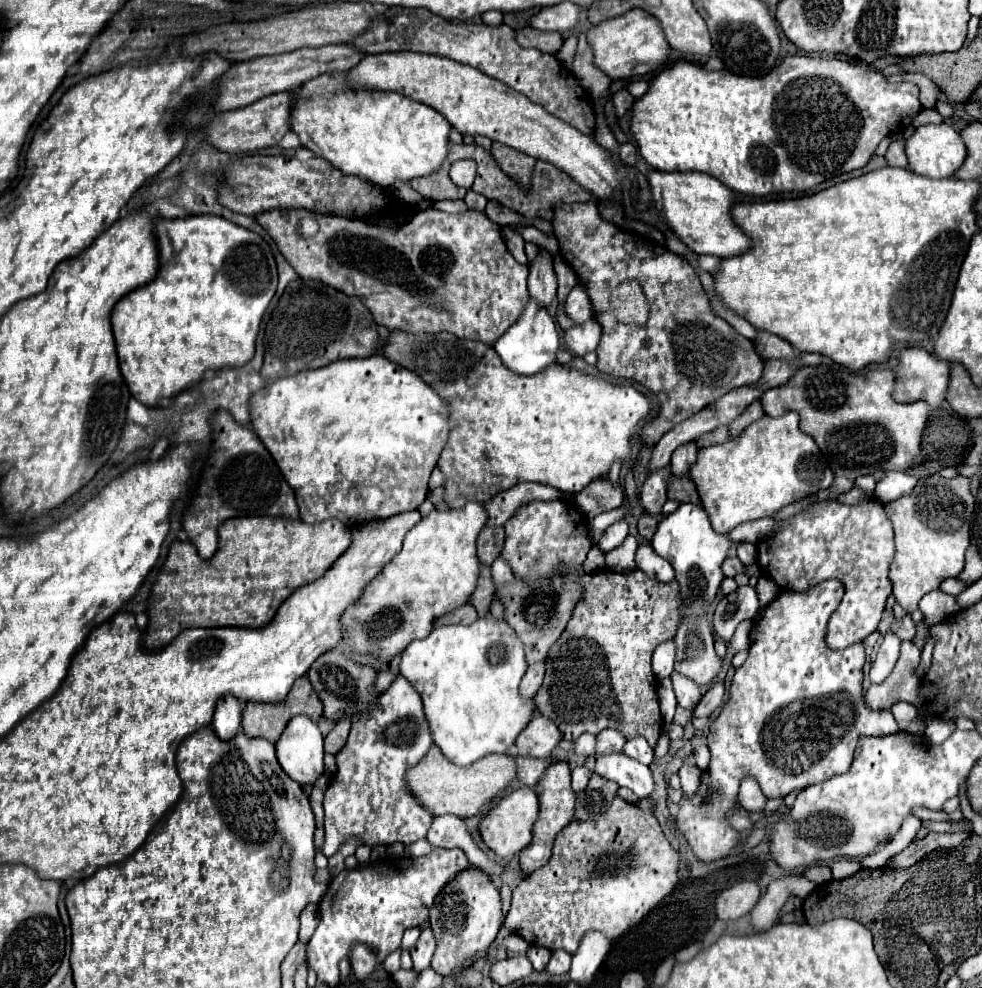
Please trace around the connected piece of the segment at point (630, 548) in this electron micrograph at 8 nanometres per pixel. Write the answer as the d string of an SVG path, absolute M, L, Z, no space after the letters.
M626 536L622 546L618 546L618 548L614 548L614 550L604 554L606 566L610 570L616 570L616 572L630 572L630 570L634 570L636 548L638 548L636 538L634 536Z

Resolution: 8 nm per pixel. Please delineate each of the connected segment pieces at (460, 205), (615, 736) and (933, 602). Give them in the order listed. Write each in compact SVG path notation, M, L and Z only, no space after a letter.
M444 200L444 202L436 202L434 204L434 208L438 208L438 210L442 210L442 212L466 212L468 208L466 208L466 204L464 204L464 200Z
M606 728L596 736L596 756L620 752L624 748L624 744L626 744L626 740L622 734L618 734L618 730Z
M934 590L920 600L920 610L930 624L938 624L944 620L944 616L956 612L956 602L954 596L948 596L942 590Z

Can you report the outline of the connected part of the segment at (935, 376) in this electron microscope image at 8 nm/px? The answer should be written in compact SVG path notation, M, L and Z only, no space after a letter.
M914 346L914 348L902 348L898 354L898 366L894 368L896 376L896 386L892 398L898 402L914 402L914 400L924 400L932 408L944 406L944 394L948 388L948 362L940 360L936 354L928 352L926 348Z

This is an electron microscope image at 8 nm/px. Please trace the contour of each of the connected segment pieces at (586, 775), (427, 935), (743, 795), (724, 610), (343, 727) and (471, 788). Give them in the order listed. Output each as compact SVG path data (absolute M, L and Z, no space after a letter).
M586 766L574 768L574 770L572 770L572 790L574 790L574 792L582 792L582 790L588 786L590 776L592 776L592 770L588 770Z
M424 924L422 928L422 934L418 938L418 942L414 944L414 948L410 950L412 954L412 960L414 960L414 970L416 972L422 972L430 966L430 960L432 960L432 954L434 954L434 948L436 948L436 940L434 940L434 934L430 930L428 924Z
M744 778L738 790L738 804L744 810L762 810L766 804L766 796L762 794L758 782L754 778Z
M740 586L736 592L724 596L714 612L712 628L726 642L734 636L736 626L742 620L750 620L760 610L756 590L752 586Z
M342 718L342 720L334 726L334 730L324 738L324 750L326 750L328 754L336 755L346 743L348 732L350 732L350 718Z
M432 746L416 766L408 768L404 778L410 794L414 794L432 816L454 814L458 818L470 818L516 778L516 762L508 754L490 754L470 766L456 766L438 752L438 746Z

